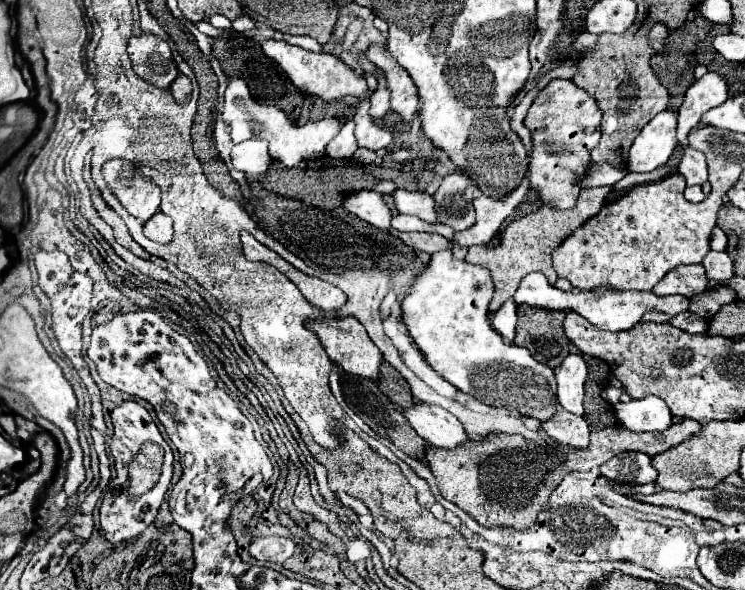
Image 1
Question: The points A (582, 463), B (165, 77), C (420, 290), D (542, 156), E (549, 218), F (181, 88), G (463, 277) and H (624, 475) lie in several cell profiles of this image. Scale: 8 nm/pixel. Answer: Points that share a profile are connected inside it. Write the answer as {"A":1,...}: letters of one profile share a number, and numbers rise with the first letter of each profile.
{"A":1,"B":2,"C":3,"D":4,"E":5,"F":6,"G":3,"H":7}

